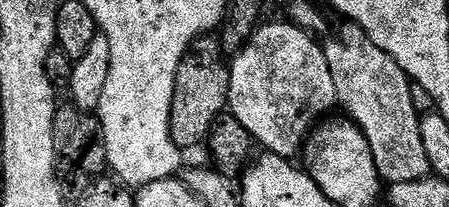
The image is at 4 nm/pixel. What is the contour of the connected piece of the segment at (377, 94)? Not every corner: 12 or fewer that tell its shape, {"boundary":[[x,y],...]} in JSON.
{"boundary":[[361,28],[323,45],[381,181],[430,169],[408,75]]}

